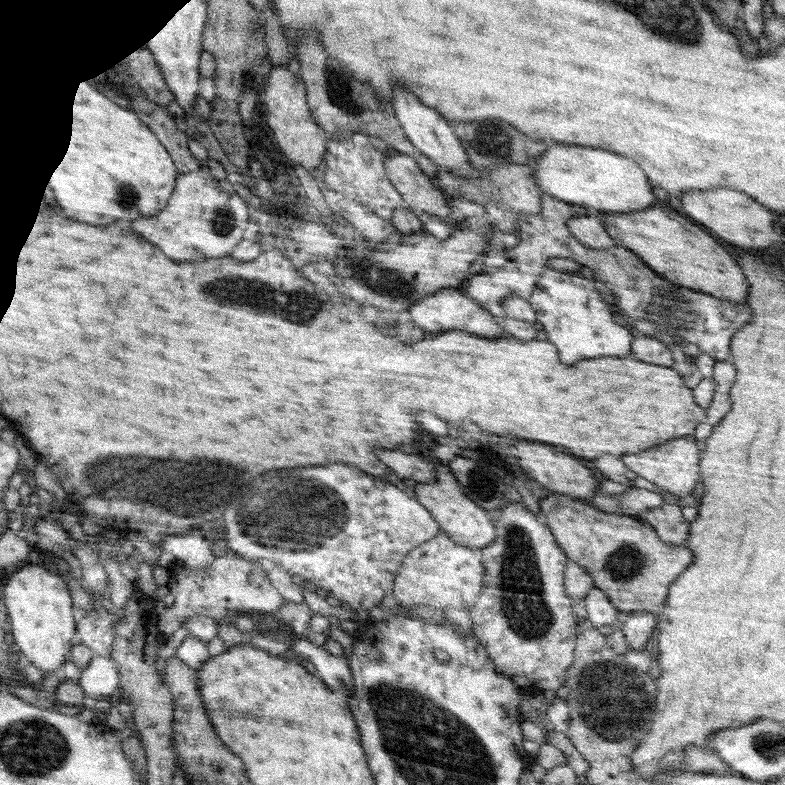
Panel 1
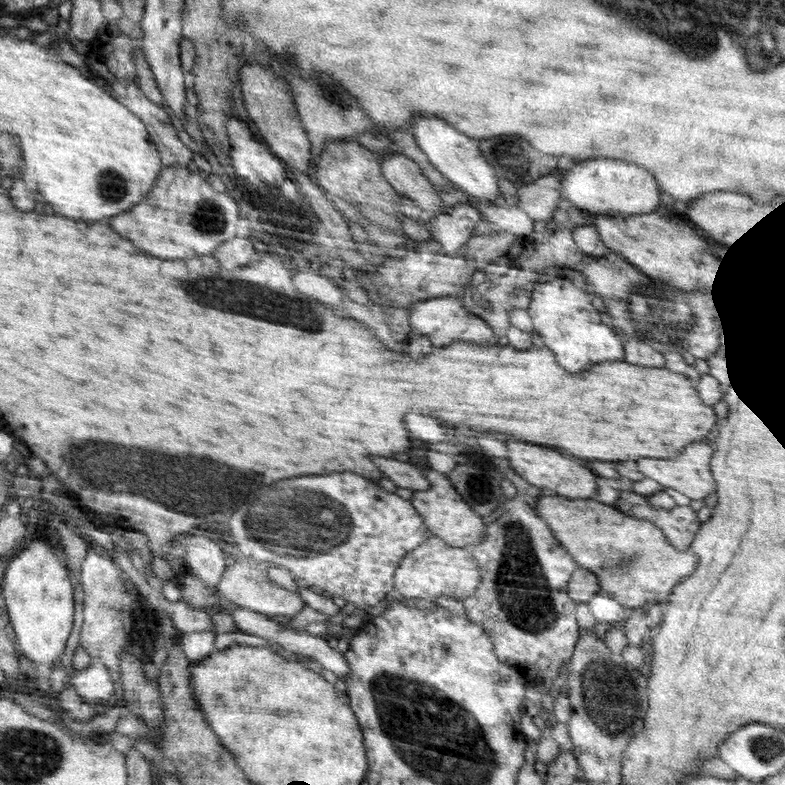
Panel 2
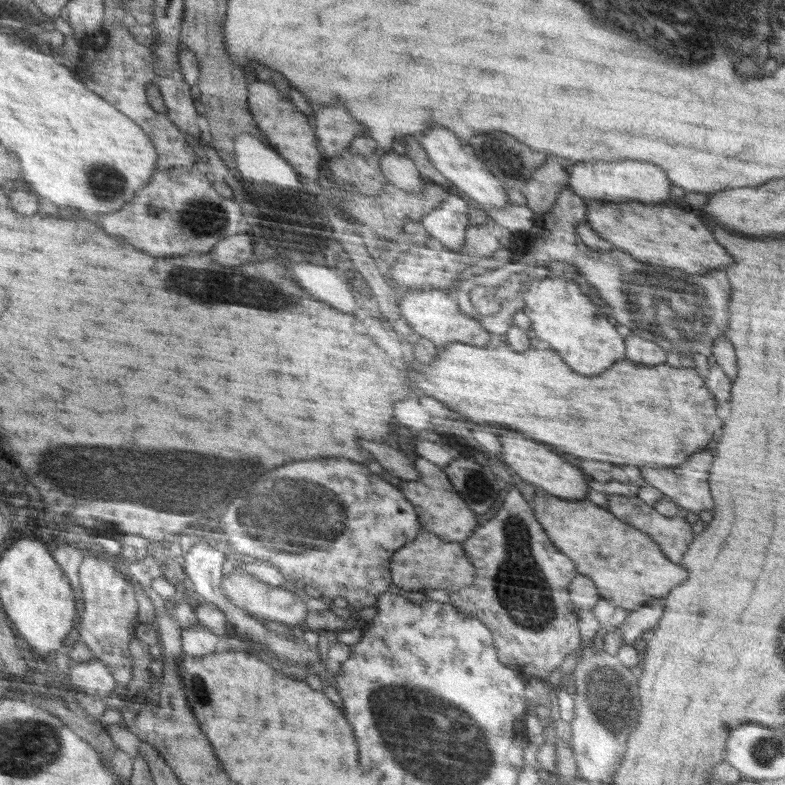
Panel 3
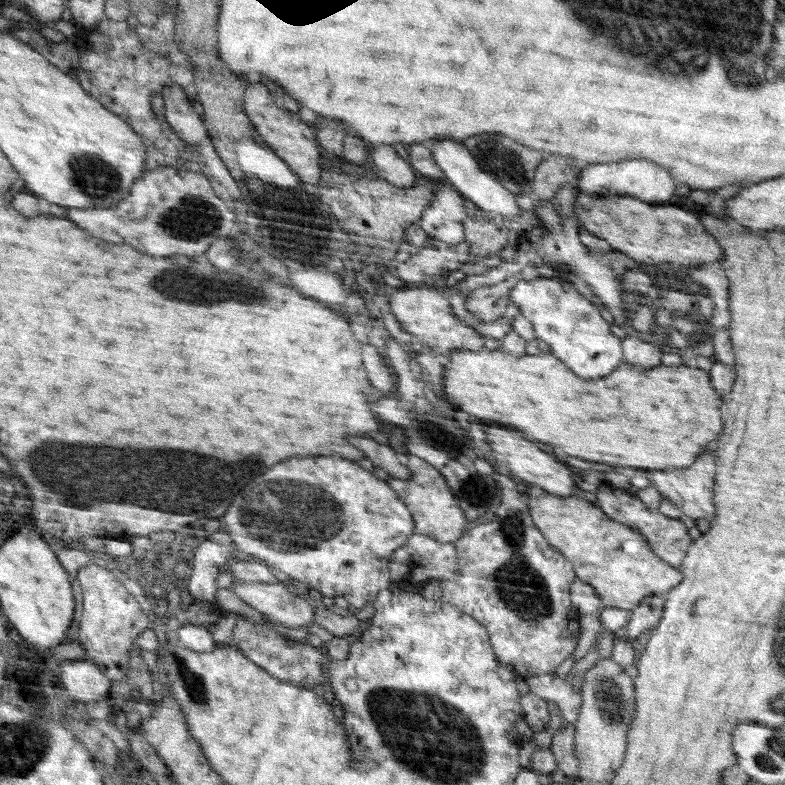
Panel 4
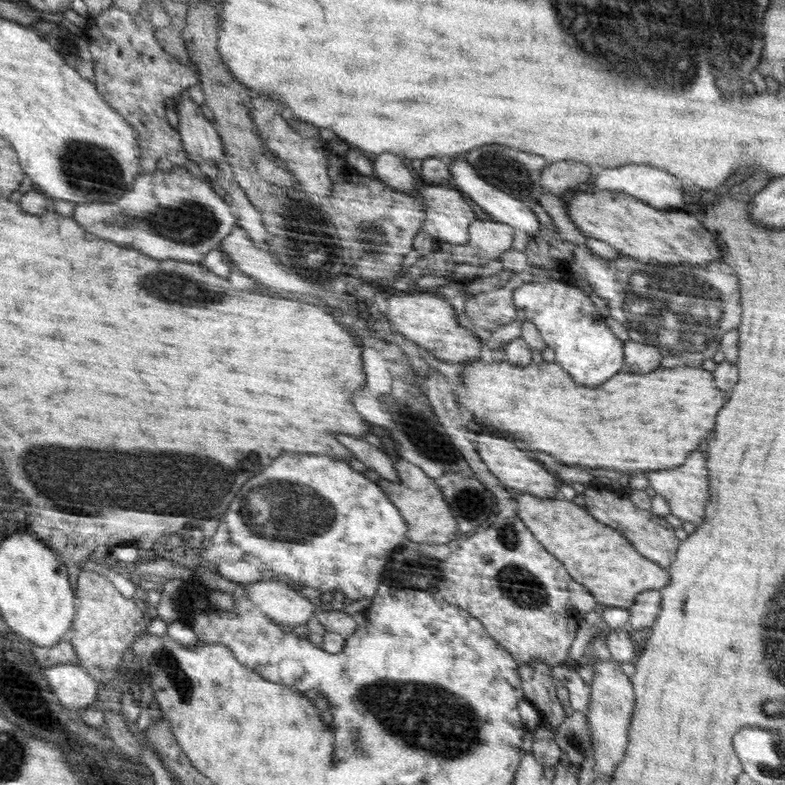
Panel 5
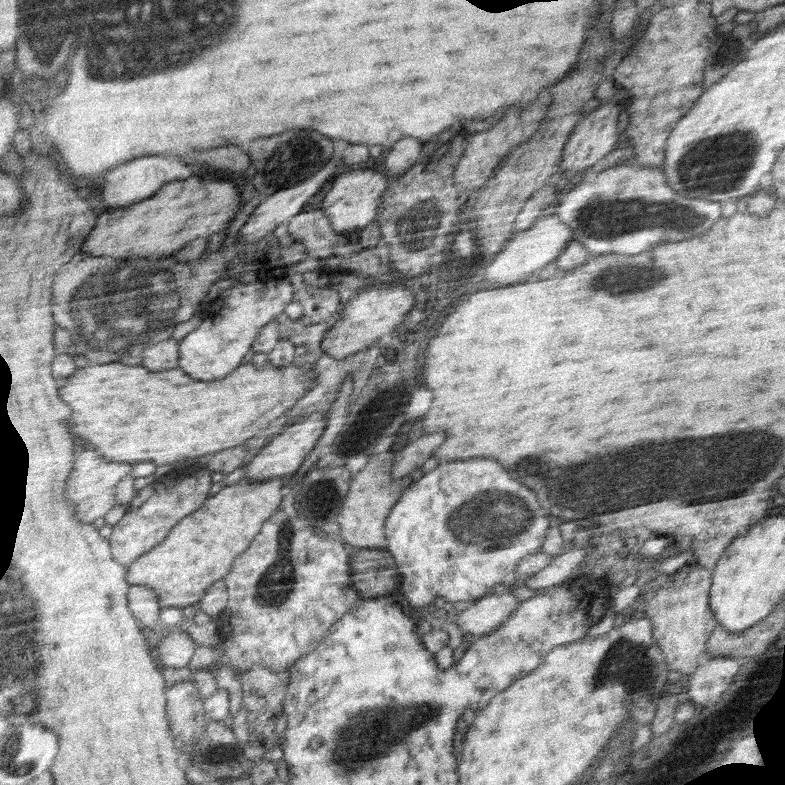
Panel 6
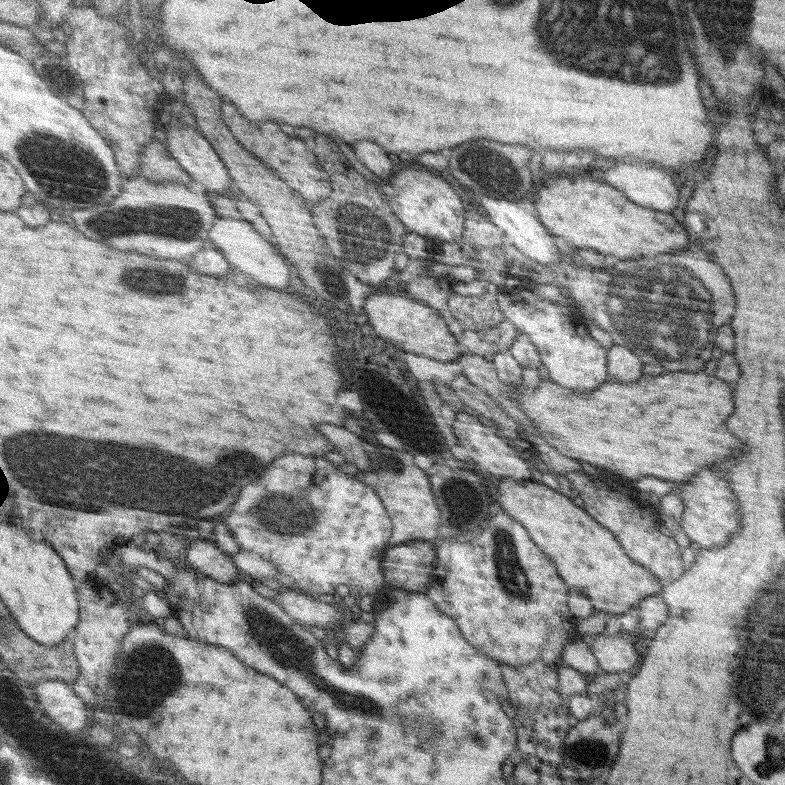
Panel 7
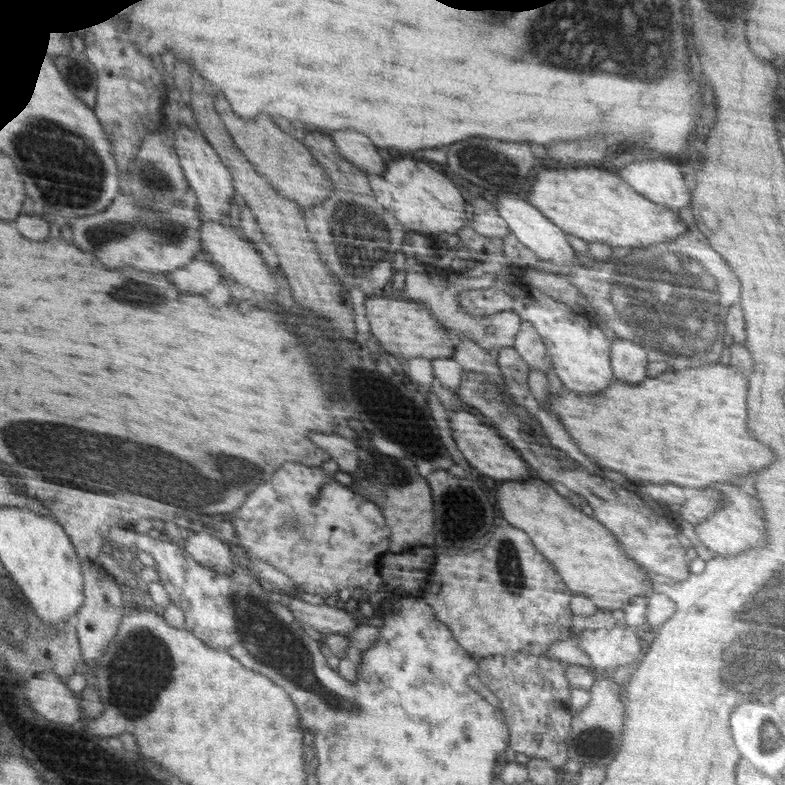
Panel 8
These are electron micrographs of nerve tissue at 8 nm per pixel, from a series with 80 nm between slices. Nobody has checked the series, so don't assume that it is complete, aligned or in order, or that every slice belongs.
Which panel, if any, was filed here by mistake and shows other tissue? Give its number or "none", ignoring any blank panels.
none

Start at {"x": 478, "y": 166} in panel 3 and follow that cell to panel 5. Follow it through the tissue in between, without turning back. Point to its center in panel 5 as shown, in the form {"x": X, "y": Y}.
{"x": 504, "y": 206}

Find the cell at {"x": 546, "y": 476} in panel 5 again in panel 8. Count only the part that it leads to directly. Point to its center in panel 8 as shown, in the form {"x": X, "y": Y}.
{"x": 479, "y": 444}

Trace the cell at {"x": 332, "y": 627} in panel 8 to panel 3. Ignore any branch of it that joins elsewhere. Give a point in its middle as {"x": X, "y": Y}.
{"x": 279, "y": 604}

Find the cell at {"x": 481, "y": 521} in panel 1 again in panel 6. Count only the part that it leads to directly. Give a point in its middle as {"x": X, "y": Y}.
{"x": 368, "y": 496}

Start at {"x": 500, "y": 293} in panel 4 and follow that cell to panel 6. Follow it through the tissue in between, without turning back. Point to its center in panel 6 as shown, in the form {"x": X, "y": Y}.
{"x": 311, "y": 306}

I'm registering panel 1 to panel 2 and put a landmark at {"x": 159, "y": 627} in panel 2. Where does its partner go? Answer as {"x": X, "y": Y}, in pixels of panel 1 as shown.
{"x": 156, "y": 628}

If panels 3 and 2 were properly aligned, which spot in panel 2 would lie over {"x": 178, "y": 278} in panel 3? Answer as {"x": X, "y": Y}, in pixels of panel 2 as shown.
{"x": 175, "y": 282}

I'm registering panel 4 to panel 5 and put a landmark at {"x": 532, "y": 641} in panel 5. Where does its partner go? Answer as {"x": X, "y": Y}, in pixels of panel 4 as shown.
{"x": 528, "y": 649}

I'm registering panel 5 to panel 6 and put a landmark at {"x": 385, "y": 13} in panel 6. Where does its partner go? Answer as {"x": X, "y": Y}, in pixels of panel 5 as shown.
{"x": 405, "y": 31}

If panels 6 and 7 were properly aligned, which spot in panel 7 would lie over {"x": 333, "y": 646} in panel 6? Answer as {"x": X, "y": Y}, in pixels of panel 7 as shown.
{"x": 461, "y": 642}

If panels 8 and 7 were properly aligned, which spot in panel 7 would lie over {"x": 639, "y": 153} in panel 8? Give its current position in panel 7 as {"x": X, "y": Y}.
{"x": 633, "y": 156}

